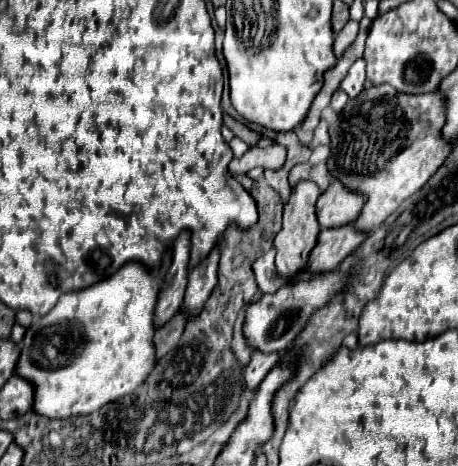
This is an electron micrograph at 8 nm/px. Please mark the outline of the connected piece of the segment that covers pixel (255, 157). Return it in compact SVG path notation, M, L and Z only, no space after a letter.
M272 144L268 148L256 148L252 146L242 158L234 158L230 162L230 174L236 176L236 174L246 174L248 170L256 168L256 166L262 166L262 168L280 168L286 160L286 148L284 146L278 146L278 144Z

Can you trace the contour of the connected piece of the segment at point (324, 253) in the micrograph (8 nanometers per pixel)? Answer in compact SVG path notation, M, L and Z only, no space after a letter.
M352 224L340 228L322 230L318 236L318 244L312 250L306 270L308 272L334 272L344 258L348 258L364 240L366 232L356 232Z

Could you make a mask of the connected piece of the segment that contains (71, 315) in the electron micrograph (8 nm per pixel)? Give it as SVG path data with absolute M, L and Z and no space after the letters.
M170 254L166 256L158 272L150 272L138 262L128 262L104 282L92 284L76 292L66 292L64 296L60 296L52 312L32 320L30 328L24 334L24 340L20 342L20 360L16 364L16 374L24 376L24 380L32 380L32 386L36 388L36 400L32 406L36 414L48 416L50 420L92 414L102 406L106 406L108 402L116 402L118 398L132 394L144 382L144 378L154 368L154 348L158 362L168 350L172 350L178 344L186 326L186 320L180 316L180 312L158 332L154 330L152 324L158 290L168 266L170 266Z

